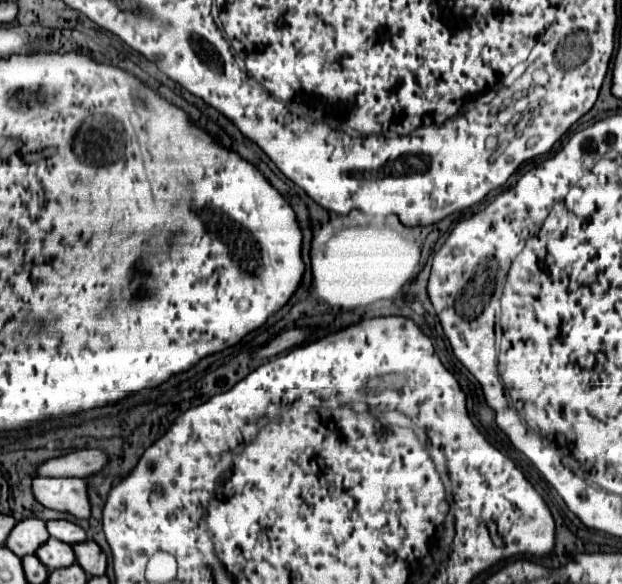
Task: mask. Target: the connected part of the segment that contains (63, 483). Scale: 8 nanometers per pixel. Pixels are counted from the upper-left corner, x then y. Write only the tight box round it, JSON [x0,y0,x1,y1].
[32,477,90,519]

